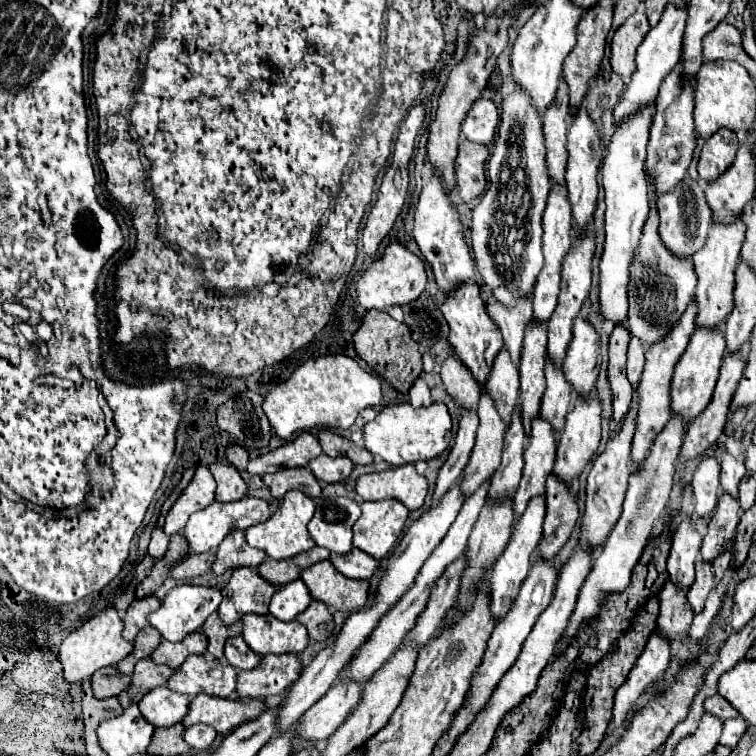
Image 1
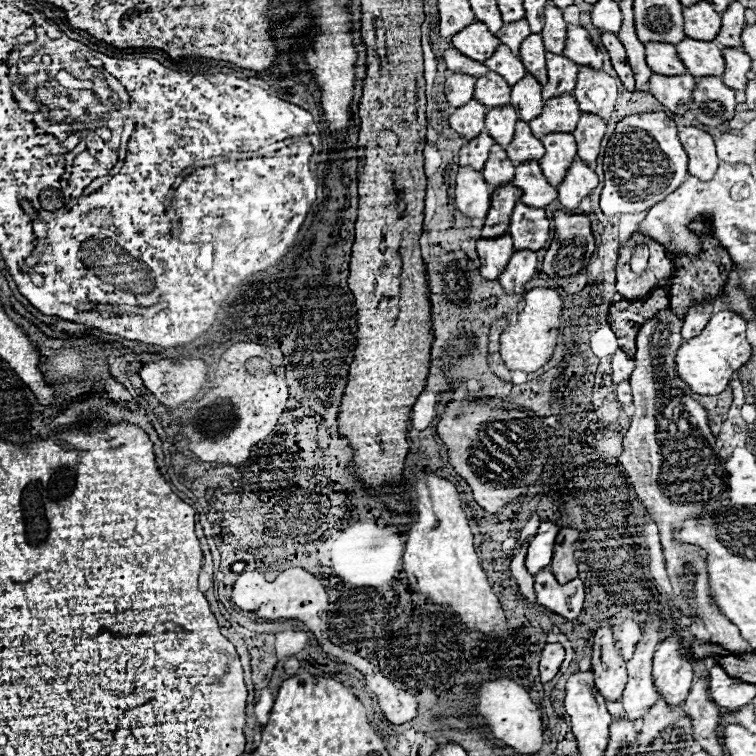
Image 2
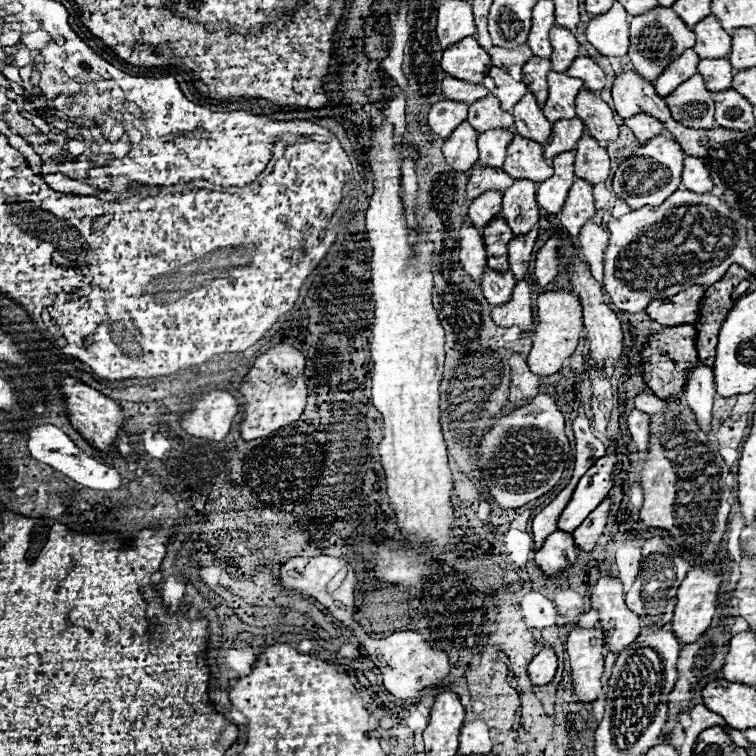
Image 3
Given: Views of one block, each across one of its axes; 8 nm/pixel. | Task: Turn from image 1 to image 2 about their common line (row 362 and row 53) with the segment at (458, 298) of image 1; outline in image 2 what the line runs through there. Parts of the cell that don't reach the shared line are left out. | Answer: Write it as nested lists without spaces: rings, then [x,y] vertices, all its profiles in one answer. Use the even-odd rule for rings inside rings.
[[[478,20],[472,22],[468,28],[464,28],[462,32],[458,32],[452,38],[452,44],[468,58],[484,62],[486,58],[490,58],[494,54],[494,50],[500,46],[500,40],[488,32],[486,24],[480,24]]]

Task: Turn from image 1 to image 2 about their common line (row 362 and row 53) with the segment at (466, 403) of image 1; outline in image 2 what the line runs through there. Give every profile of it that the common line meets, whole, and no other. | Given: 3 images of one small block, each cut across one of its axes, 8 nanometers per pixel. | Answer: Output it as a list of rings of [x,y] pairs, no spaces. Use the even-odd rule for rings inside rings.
[[[452,44],[444,50],[444,60],[446,60],[450,72],[470,74],[474,78],[486,76],[486,72],[488,72],[488,68],[484,64],[476,64],[476,60],[468,60],[468,56],[456,52],[456,48],[452,48]]]

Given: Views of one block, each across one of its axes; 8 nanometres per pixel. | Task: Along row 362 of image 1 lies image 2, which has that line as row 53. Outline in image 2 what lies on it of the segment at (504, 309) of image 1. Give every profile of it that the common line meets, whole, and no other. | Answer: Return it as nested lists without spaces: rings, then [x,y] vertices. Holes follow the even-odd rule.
[[[516,20],[516,24],[504,24],[500,28],[500,32],[496,32],[496,36],[502,40],[502,44],[510,46],[510,50],[514,54],[518,54],[520,50],[520,44],[524,42],[526,36],[530,36],[530,26],[526,20]]]

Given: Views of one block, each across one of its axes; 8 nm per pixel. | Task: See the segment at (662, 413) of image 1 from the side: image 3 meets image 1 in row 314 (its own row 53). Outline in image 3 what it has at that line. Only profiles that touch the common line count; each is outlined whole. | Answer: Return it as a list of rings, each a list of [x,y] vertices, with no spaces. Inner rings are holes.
[[[688,48],[688,52],[682,52],[680,60],[672,62],[654,82],[656,92],[660,96],[668,96],[668,92],[672,92],[676,86],[680,86],[684,80],[688,80],[690,76],[696,74],[698,62],[700,62],[700,58],[696,56],[696,52],[692,48]]]

